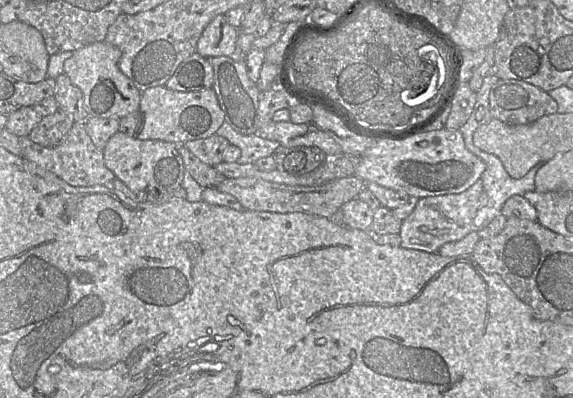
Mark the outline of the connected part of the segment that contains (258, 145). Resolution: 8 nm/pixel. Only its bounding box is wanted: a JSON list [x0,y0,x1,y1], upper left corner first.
[215,121,280,164]

